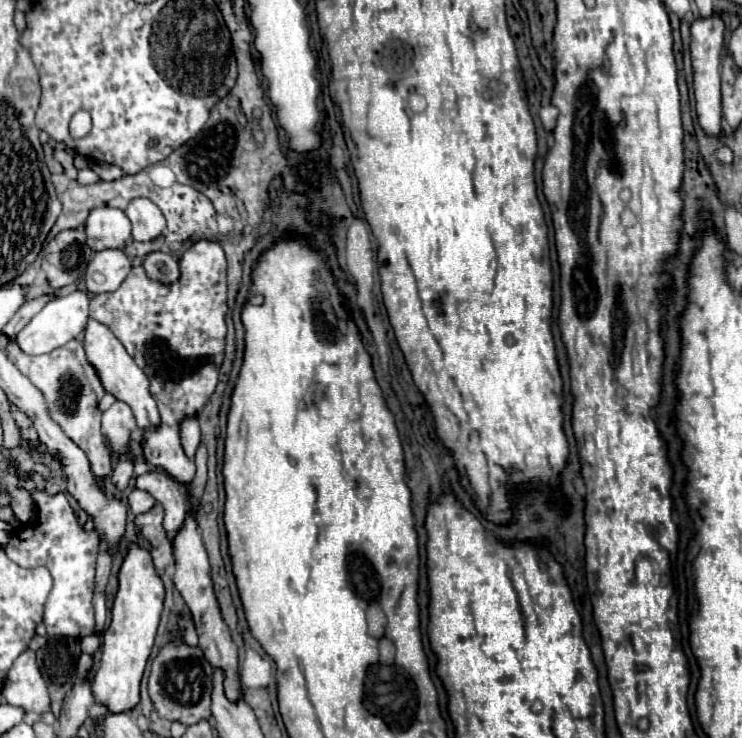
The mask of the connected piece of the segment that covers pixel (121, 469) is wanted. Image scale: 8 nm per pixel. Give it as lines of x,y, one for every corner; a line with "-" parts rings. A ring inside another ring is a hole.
121,459
121,461
115,465
113,473
111,473
111,483
113,483
119,491
123,491
123,489
129,485
131,477
133,477
133,463
131,463
129,459

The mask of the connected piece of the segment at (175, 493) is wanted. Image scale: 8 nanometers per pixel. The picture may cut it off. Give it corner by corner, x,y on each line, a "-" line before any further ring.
151,469
143,475
139,475
135,479
135,487
141,491
151,493
157,503
161,503
165,507
165,533
169,537
169,541
173,541
177,537
177,533
181,531
185,517
189,513
189,499
187,495
181,491
181,487
163,471

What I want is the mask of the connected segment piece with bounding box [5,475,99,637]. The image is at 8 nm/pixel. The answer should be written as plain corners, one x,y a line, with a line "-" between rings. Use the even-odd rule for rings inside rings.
19,475
19,485
25,487
35,505
37,505
37,523
23,525
15,531
5,545
5,553
11,561
21,567
43,565
49,569
53,577
53,589
45,603
43,623
47,627
47,635
55,637
85,637
93,635
95,619
93,619
93,591
95,591
95,561
99,551
99,535
95,531
85,533
77,523
77,517
65,497
65,493
47,495
35,491
33,479
23,479

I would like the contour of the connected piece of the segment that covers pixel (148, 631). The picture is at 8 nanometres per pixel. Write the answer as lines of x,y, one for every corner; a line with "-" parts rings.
131,545
119,571
119,591
113,605
113,619
109,629
103,633
101,665
95,671
91,683
95,703
105,705
109,713
127,713
139,703
139,685
153,649
159,617
163,611
163,597
163,581
153,569
149,551

